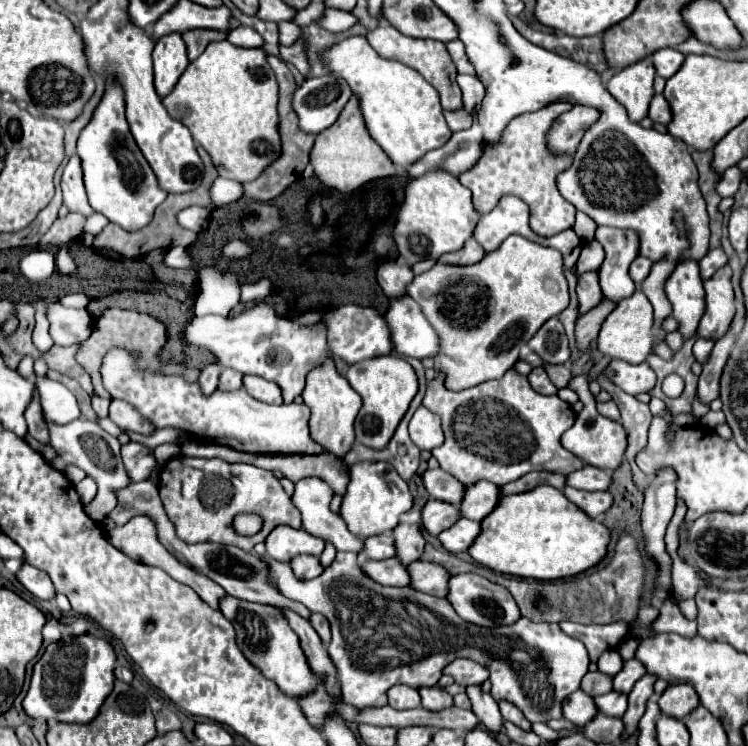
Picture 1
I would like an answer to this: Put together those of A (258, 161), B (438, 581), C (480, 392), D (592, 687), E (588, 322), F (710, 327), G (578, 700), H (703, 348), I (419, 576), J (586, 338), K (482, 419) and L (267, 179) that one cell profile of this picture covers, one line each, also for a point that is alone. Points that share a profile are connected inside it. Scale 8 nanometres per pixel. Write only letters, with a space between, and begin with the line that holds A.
A
B I
C K
D
E J
F
G
H
L

